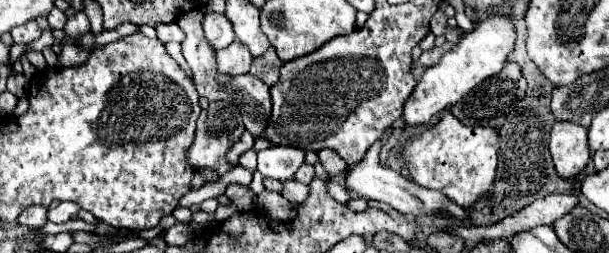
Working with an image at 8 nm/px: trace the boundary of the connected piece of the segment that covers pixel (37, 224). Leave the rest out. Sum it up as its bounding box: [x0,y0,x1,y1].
[17,205,47,229]

